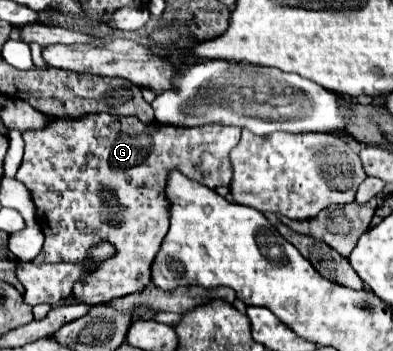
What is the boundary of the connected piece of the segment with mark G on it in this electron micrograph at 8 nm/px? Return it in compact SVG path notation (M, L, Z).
M98 113L98 115L86 115L82 119L56 119L54 123L50 123L48 127L44 129L38 129L38 131L26 131L24 133L24 141L26 141L26 153L24 153L24 159L22 159L22 165L16 173L16 179L20 183L24 183L32 195L32 201L36 205L36 219L42 227L42 233L46 237L44 241L44 247L40 251L40 255L34 259L34 263L84 263L84 265L92 265L90 263L90 249L98 243L104 243L108 241L110 245L114 245L116 253L112 257L108 257L106 261L102 261L102 265L98 267L90 267L84 277L80 281L74 283L74 289L72 289L72 295L78 303L84 303L84 305L96 305L96 303L106 303L106 301L112 301L112 299L118 299L118 297L124 297L124 295L132 295L132 293L140 293L152 279L150 275L150 265L160 249L160 243L168 231L168 225L170 225L170 205L168 205L168 199L166 199L166 181L168 181L168 173L170 171L182 171L186 177L190 179L196 179L200 181L202 185L210 187L210 189L216 189L218 185L224 185L228 187L230 181L232 181L232 165L230 165L230 151L238 145L240 141L240 129L238 127L226 127L226 125L198 125L198 127L176 127L176 125L162 125L162 123L142 123L138 121L138 117L114 117L114 115L108 115L108 113Z

